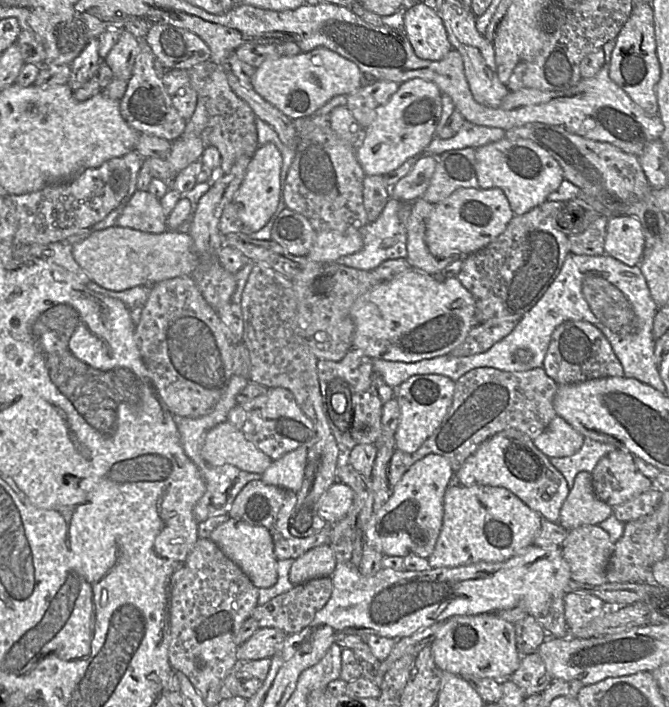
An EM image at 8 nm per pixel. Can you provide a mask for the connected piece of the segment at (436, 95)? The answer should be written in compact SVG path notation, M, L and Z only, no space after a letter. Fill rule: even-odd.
M415 78L400 84L390 99L376 109L373 121L364 129L362 140L356 147L357 160L366 175L385 175L425 150L436 136L436 126L442 110L441 95L442 92L433 82Z

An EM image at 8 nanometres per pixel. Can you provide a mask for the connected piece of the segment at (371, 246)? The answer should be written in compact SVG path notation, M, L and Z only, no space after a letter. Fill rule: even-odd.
M390 198L379 217L359 229L363 239L360 251L343 256L339 264L371 271L386 260L407 257L407 232L399 217L404 202Z

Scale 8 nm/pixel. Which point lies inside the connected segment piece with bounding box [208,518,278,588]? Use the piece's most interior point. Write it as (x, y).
(250, 547)

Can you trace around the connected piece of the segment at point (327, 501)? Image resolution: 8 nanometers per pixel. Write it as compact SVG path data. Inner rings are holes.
M336 480L319 501L319 516L332 526L348 514L353 500L353 489Z

